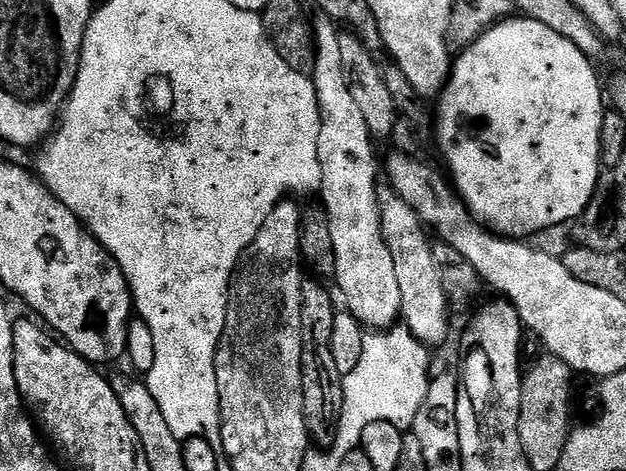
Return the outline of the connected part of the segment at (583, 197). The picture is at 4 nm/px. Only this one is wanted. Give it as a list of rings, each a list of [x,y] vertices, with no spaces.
[[[511,18],[495,24],[493,28],[472,42],[467,48],[457,53],[452,64],[450,79],[446,87],[437,97],[438,112],[436,108],[436,124],[438,120],[438,144],[442,147],[442,156],[450,167],[449,175],[452,177],[453,187],[456,189],[470,215],[479,224],[490,229],[491,232],[507,238],[530,238],[537,232],[546,232],[557,224],[569,225],[581,217],[594,196],[594,187],[598,185],[600,175],[600,126],[604,115],[602,108],[602,88],[598,85],[598,76],[594,73],[595,65],[576,46],[556,32],[544,26],[544,22],[536,22],[529,18]]]

